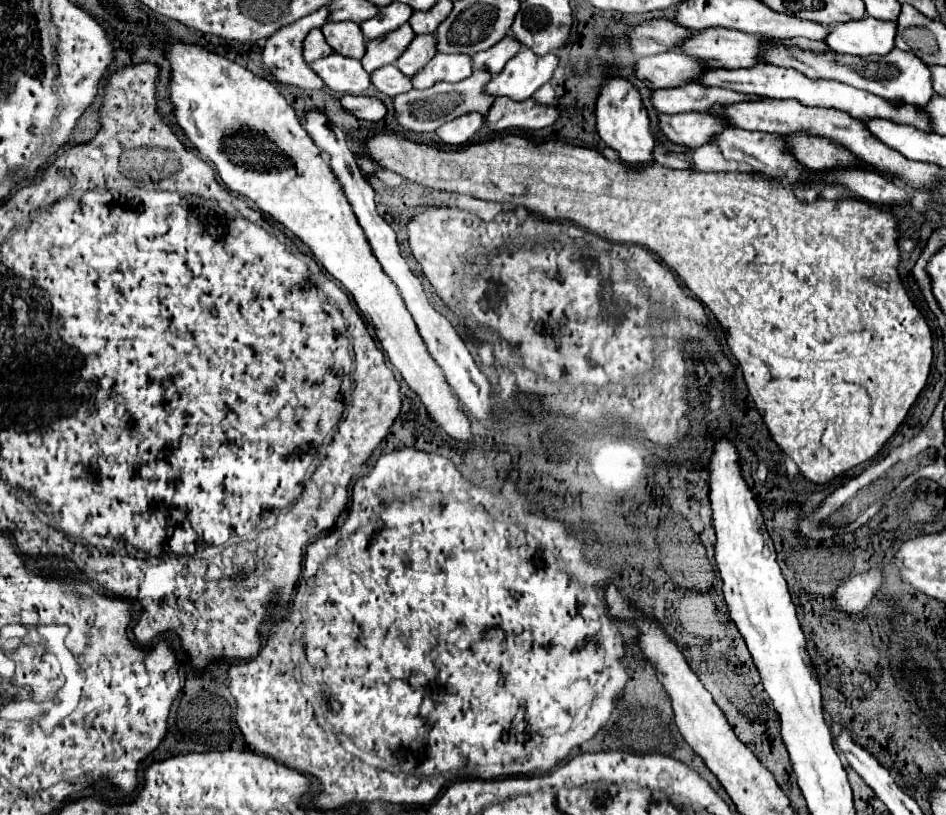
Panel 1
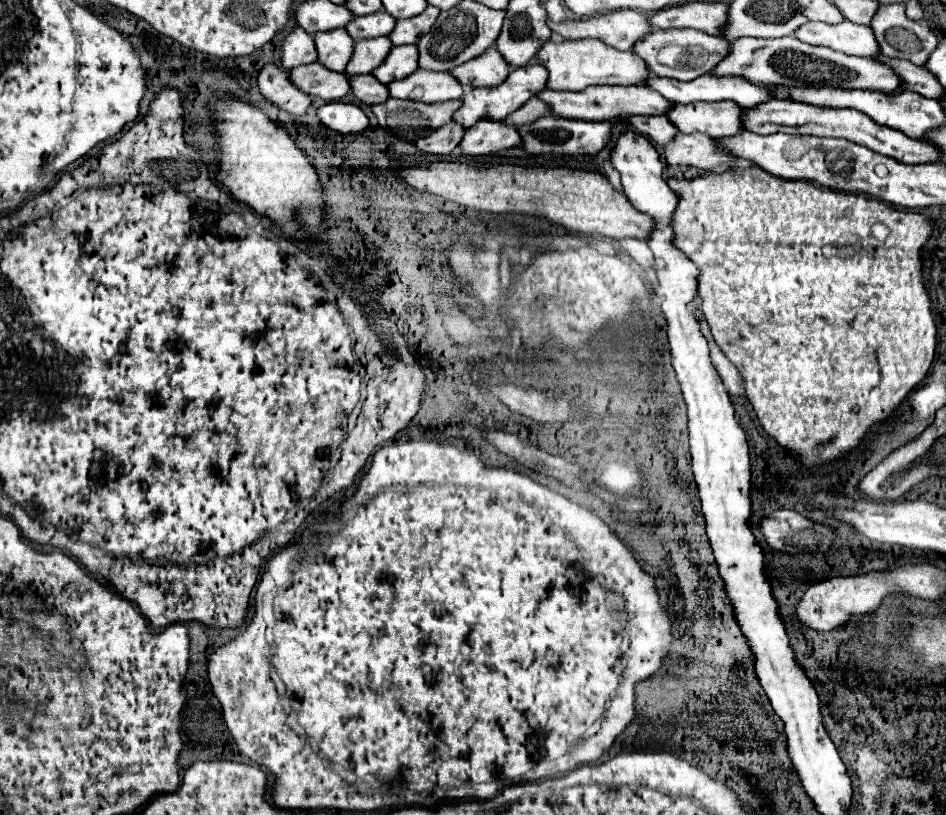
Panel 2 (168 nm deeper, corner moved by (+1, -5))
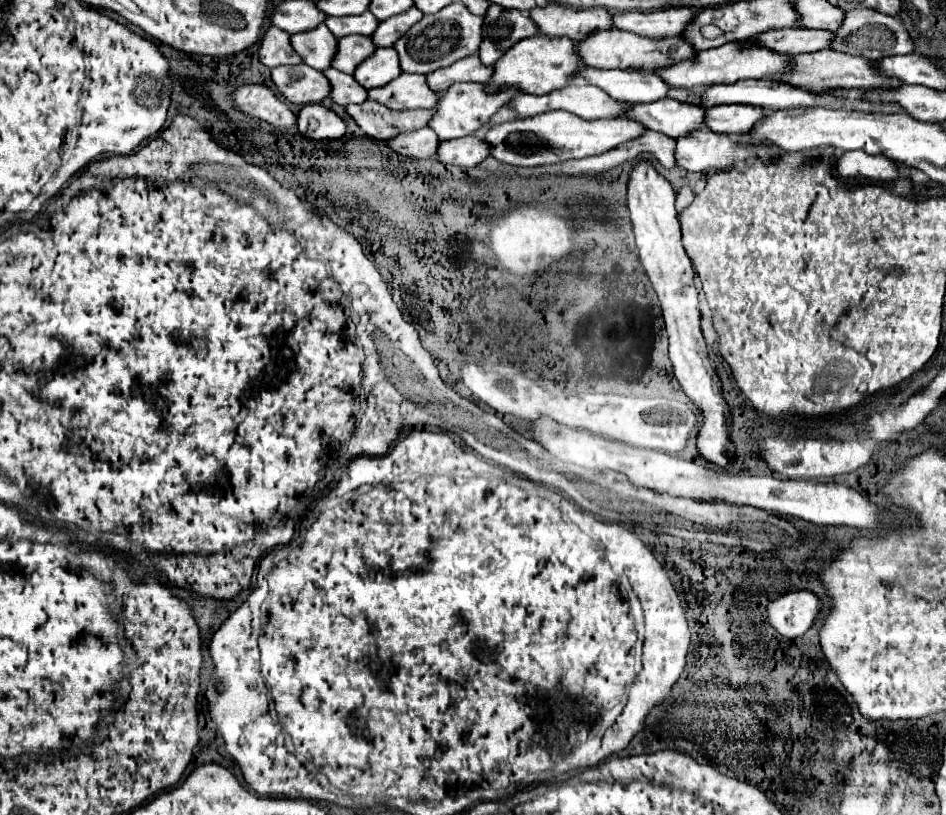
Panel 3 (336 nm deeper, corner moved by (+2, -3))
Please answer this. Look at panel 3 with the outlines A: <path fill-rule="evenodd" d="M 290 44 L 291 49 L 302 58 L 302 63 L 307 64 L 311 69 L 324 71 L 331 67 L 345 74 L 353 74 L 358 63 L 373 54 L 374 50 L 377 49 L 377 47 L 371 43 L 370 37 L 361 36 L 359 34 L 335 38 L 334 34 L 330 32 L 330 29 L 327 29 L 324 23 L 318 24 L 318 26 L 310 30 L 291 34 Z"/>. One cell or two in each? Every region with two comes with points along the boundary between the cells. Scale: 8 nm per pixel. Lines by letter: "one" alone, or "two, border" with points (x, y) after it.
A: two, border (337, 38), (335, 50), (329, 61), (330, 66)

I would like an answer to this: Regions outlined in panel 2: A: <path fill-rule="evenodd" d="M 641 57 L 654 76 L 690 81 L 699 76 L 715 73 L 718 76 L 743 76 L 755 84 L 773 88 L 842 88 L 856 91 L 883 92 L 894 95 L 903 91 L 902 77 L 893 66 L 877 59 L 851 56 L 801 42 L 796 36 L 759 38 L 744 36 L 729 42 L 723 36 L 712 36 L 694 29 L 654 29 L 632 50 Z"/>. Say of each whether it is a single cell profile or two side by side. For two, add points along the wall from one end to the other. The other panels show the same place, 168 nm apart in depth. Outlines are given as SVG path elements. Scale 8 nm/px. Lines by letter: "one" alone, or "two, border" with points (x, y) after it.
A: two, border (731, 43), (729, 54), (714, 68), (714, 72)

